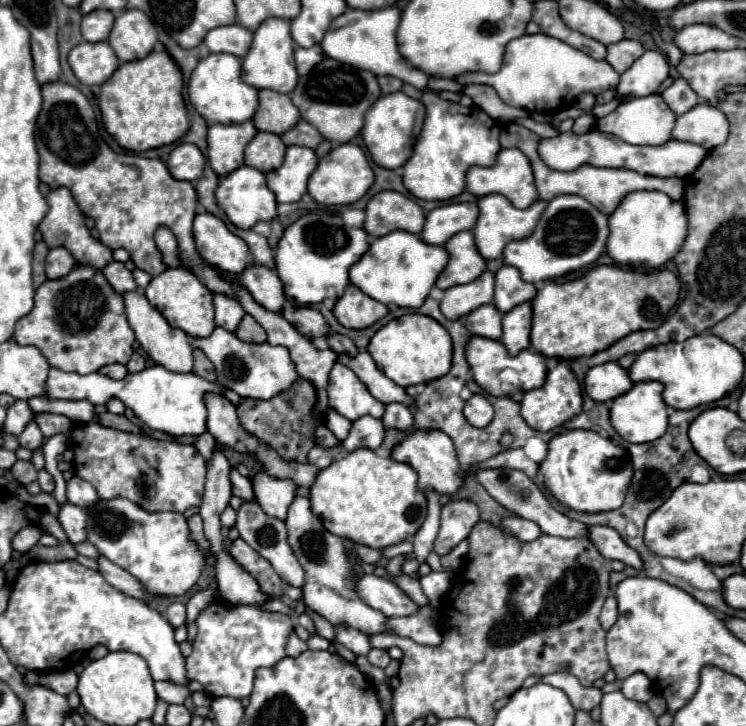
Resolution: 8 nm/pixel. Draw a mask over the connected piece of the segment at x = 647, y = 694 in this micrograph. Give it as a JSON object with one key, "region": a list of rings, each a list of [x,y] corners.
{"region":[[[636,672],[636,674],[628,676],[622,682],[622,692],[624,692],[626,698],[636,700],[636,702],[648,702],[654,696],[652,684],[650,684],[650,680],[642,672]]]}

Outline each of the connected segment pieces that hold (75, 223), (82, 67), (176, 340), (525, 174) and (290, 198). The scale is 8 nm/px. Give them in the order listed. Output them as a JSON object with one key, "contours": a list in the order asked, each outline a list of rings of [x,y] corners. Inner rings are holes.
{"contours":[[[[56,188],[52,190],[48,196],[46,196],[46,202],[48,202],[48,212],[46,216],[42,218],[38,230],[42,232],[42,238],[44,242],[48,244],[48,248],[68,248],[68,252],[72,252],[74,260],[78,264],[88,264],[96,270],[102,270],[104,266],[108,266],[108,260],[112,262],[112,250],[108,250],[108,246],[104,246],[100,240],[92,238],[92,234],[88,232],[86,224],[84,224],[84,216],[78,208],[78,204],[74,202],[72,194],[68,192],[68,188]]],[[[80,42],[68,54],[68,64],[82,84],[92,86],[104,84],[104,80],[112,76],[112,72],[118,68],[118,58],[108,42]]],[[[136,290],[136,292],[128,292],[124,294],[124,304],[126,304],[126,314],[128,314],[128,324],[130,328],[134,330],[136,334],[136,340],[140,342],[140,346],[144,348],[144,352],[160,366],[172,370],[172,372],[180,372],[180,374],[188,374],[192,372],[192,352],[194,348],[190,346],[188,342],[188,334],[178,330],[178,328],[172,328],[168,326],[168,322],[164,320],[164,316],[152,308],[146,300],[146,296],[142,294],[142,290]]],[[[500,150],[496,164],[482,168],[482,166],[472,166],[466,172],[466,190],[474,196],[486,196],[486,194],[502,194],[506,196],[516,208],[528,208],[532,202],[538,200],[538,192],[534,186],[534,176],[532,176],[532,168],[528,158],[516,150]]],[[[288,146],[282,166],[266,172],[268,188],[272,188],[272,192],[276,194],[276,200],[278,202],[298,202],[302,198],[302,194],[306,192],[306,182],[308,182],[310,174],[314,172],[316,164],[318,164],[318,158],[316,158],[314,150],[302,148],[302,146]]]]}

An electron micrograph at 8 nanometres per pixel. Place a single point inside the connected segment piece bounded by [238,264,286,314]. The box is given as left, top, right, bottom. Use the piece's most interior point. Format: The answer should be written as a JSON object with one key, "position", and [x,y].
{"position":[265,287]}

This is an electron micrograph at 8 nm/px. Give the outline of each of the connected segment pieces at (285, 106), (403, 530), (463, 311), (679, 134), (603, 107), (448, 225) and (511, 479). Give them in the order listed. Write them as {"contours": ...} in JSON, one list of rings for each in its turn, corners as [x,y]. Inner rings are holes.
{"contours":[[[[264,88],[258,92],[258,96],[260,96],[260,104],[252,118],[258,130],[282,134],[298,122],[300,112],[286,94]]],[[[358,448],[318,472],[314,484],[310,486],[312,512],[320,516],[328,532],[340,538],[348,538],[354,544],[364,544],[370,548],[386,548],[406,540],[406,536],[414,534],[426,518],[426,496],[418,490],[416,480],[418,474],[408,464],[396,462],[392,458],[382,458],[370,448]]],[[[484,270],[476,280],[444,290],[440,310],[446,318],[458,320],[478,306],[492,304],[494,300],[494,274]]],[[[702,102],[676,118],[672,138],[712,150],[728,138],[728,120],[720,110]]],[[[615,97],[611,102],[606,104],[595,104],[590,110],[590,114],[596,118],[602,118],[615,110],[620,104],[620,99]]],[[[472,202],[444,204],[428,212],[426,226],[420,232],[420,238],[426,244],[446,244],[456,232],[472,230],[478,218],[478,206]]],[[[478,470],[476,478],[498,504],[502,504],[504,508],[508,508],[510,512],[514,512],[526,520],[536,522],[544,534],[552,534],[552,536],[560,536],[560,538],[588,538],[588,526],[554,510],[548,504],[548,500],[544,498],[544,494],[538,490],[538,486],[524,472],[520,472],[520,470]]]]}

